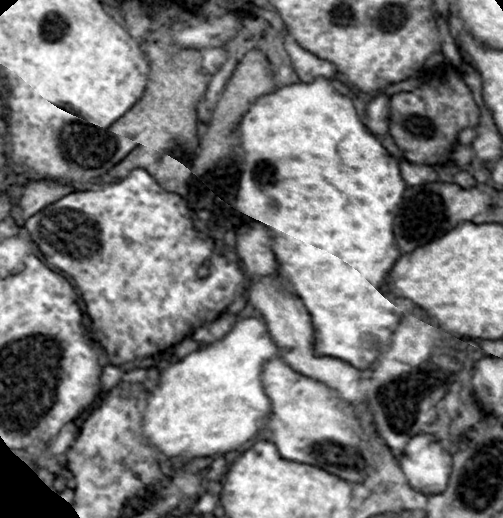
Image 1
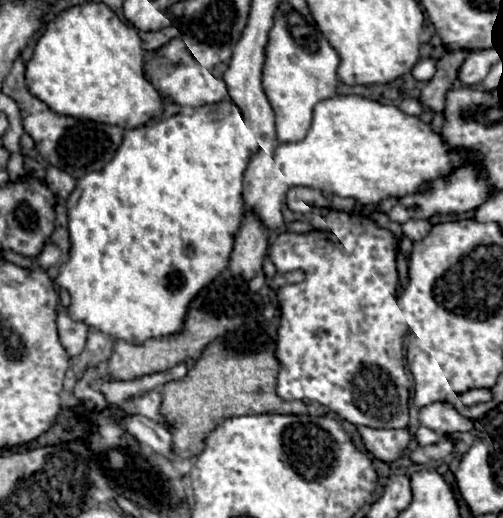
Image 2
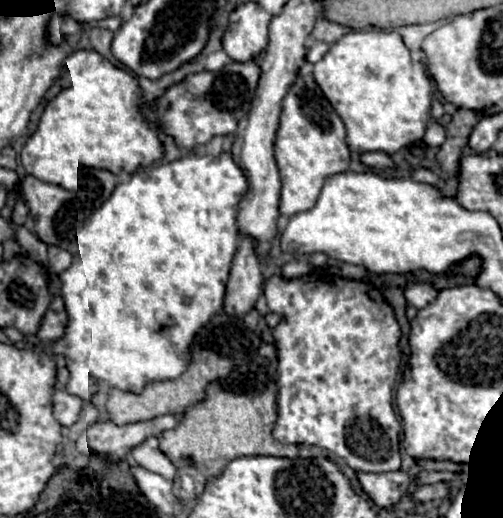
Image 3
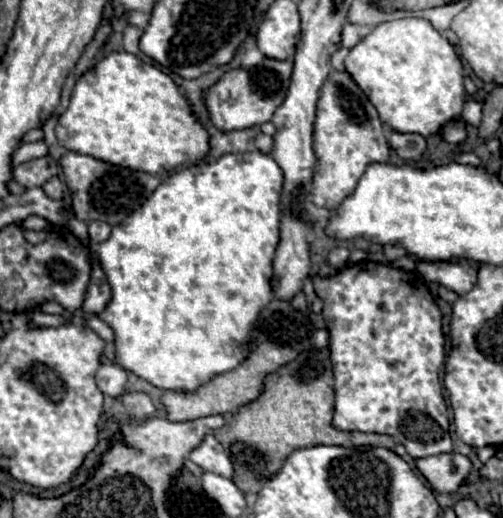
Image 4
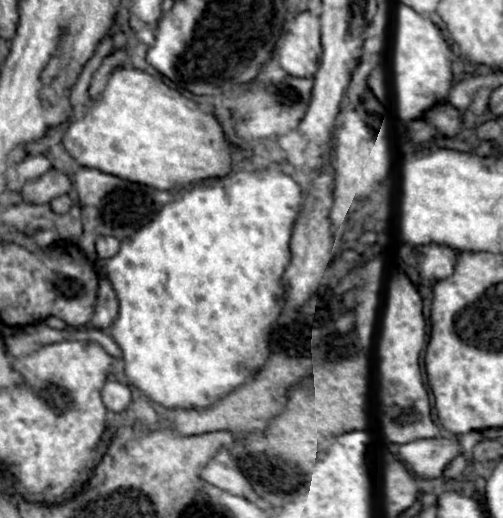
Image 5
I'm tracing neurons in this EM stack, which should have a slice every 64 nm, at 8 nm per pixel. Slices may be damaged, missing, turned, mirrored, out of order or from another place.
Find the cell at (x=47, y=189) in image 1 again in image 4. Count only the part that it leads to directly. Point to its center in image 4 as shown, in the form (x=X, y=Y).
(x=447, y=472)

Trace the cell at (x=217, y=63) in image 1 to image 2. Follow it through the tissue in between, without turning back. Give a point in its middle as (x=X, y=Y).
(x=151, y=406)

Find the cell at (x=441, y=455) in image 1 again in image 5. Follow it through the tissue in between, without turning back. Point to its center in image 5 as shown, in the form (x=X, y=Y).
(x=301, y=56)

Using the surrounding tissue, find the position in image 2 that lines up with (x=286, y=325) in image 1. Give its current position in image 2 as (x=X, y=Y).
(x=268, y=181)

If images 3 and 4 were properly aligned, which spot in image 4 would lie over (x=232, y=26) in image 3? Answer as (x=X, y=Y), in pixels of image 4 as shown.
(x=260, y=19)

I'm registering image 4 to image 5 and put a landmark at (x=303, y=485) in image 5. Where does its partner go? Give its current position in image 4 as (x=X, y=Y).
(x=281, y=470)

